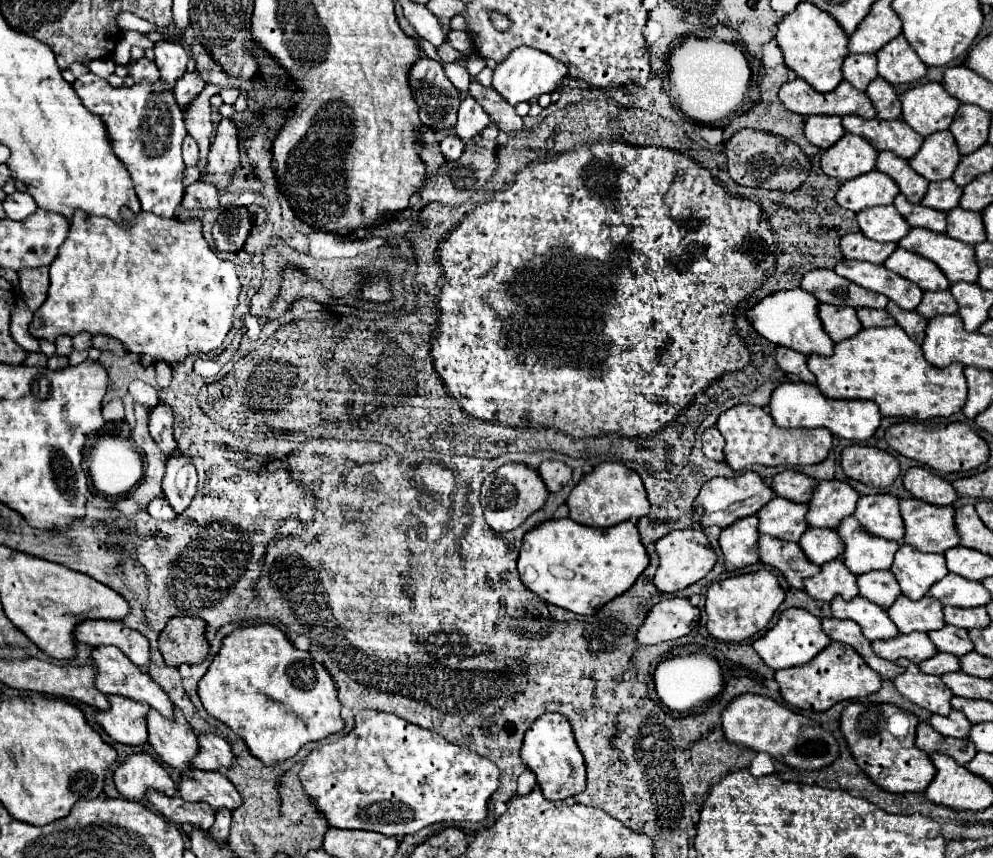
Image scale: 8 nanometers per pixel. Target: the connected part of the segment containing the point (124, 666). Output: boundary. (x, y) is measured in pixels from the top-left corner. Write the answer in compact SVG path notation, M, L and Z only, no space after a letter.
M98 646L98 648L94 648L92 658L94 658L96 668L98 668L96 686L98 686L100 692L132 698L136 702L148 704L150 708L158 710L164 718L170 718L170 720L174 718L174 704L168 698L168 694L160 686L156 686L156 682L146 672L140 672L140 668L132 660L128 660L128 656L122 650L118 650L116 646Z

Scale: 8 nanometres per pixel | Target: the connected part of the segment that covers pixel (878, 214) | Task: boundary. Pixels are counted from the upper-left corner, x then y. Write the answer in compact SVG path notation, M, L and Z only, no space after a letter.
M894 206L866 208L856 214L860 230L876 242L898 242L908 230L908 222L896 212Z

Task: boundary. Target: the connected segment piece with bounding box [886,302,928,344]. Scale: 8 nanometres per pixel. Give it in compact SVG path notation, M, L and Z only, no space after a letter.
M888 302L886 306L888 314L896 318L896 322L906 330L906 334L916 342L916 344L922 344L924 340L924 330L926 330L926 324L928 320L926 318L920 318L920 314L916 314L914 310L908 312L908 310L902 310L898 304L894 302Z

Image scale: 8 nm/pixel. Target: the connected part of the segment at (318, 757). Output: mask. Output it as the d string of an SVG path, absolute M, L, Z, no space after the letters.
M362 710L356 714L356 726L338 740L324 744L310 752L302 770L300 782L310 798L316 800L318 810L334 828L372 830L384 836L402 840L408 834L434 822L482 822L488 816L488 798L498 788L500 770L492 760L464 748L454 746L440 734L422 726L410 724L396 714Z

